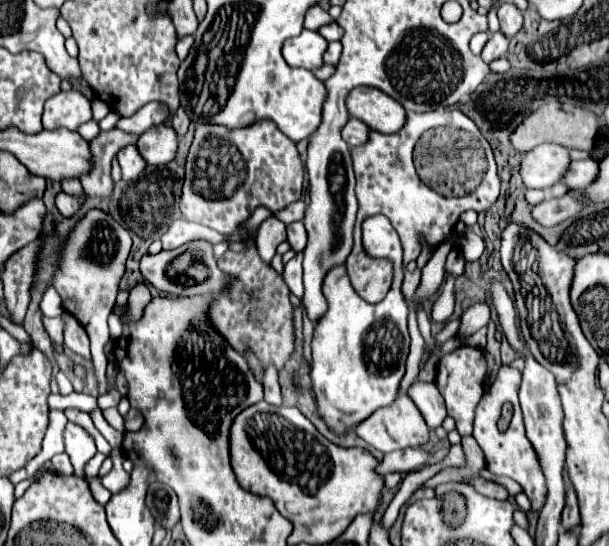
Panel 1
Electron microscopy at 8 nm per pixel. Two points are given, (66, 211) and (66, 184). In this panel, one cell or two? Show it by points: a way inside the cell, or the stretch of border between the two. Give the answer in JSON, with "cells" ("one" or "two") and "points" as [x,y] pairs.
{"cells":"two","points":[[62,191],[75,197],[83,198]]}

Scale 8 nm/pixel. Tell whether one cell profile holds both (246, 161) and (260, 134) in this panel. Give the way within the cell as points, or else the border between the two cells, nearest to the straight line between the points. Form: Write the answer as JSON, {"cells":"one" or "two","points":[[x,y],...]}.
{"cells":"one","points":[[245,152]]}

